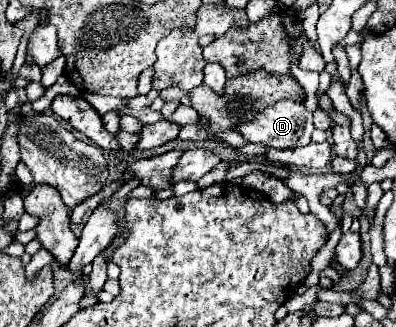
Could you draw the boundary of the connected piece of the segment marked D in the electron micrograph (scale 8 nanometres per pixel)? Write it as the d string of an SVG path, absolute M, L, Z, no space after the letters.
M278 101L256 115L254 121L242 123L238 131L250 141L276 149L294 149L310 143L314 131L312 113L304 103Z

